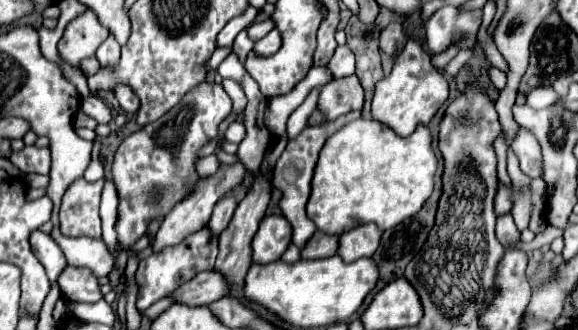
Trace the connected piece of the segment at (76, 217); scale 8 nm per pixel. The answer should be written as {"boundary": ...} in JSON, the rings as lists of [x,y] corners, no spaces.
{"boundary":[[[78,178],[68,186],[60,208],[60,230],[64,235],[102,236],[102,220],[98,214],[102,186],[104,180],[90,184],[84,178]]]}

